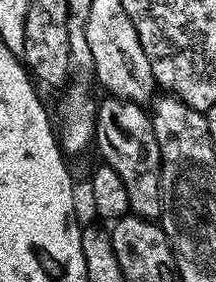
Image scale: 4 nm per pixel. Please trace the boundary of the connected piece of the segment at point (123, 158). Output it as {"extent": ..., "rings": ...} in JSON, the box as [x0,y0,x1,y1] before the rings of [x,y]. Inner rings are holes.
{"extent":[94,97,163,220],"rings":[[[104,97],[95,111],[94,145],[99,146],[102,161],[125,183],[129,211],[139,218],[159,220],[163,217],[161,200],[161,152],[153,132],[151,115],[140,103],[124,98]]]}

